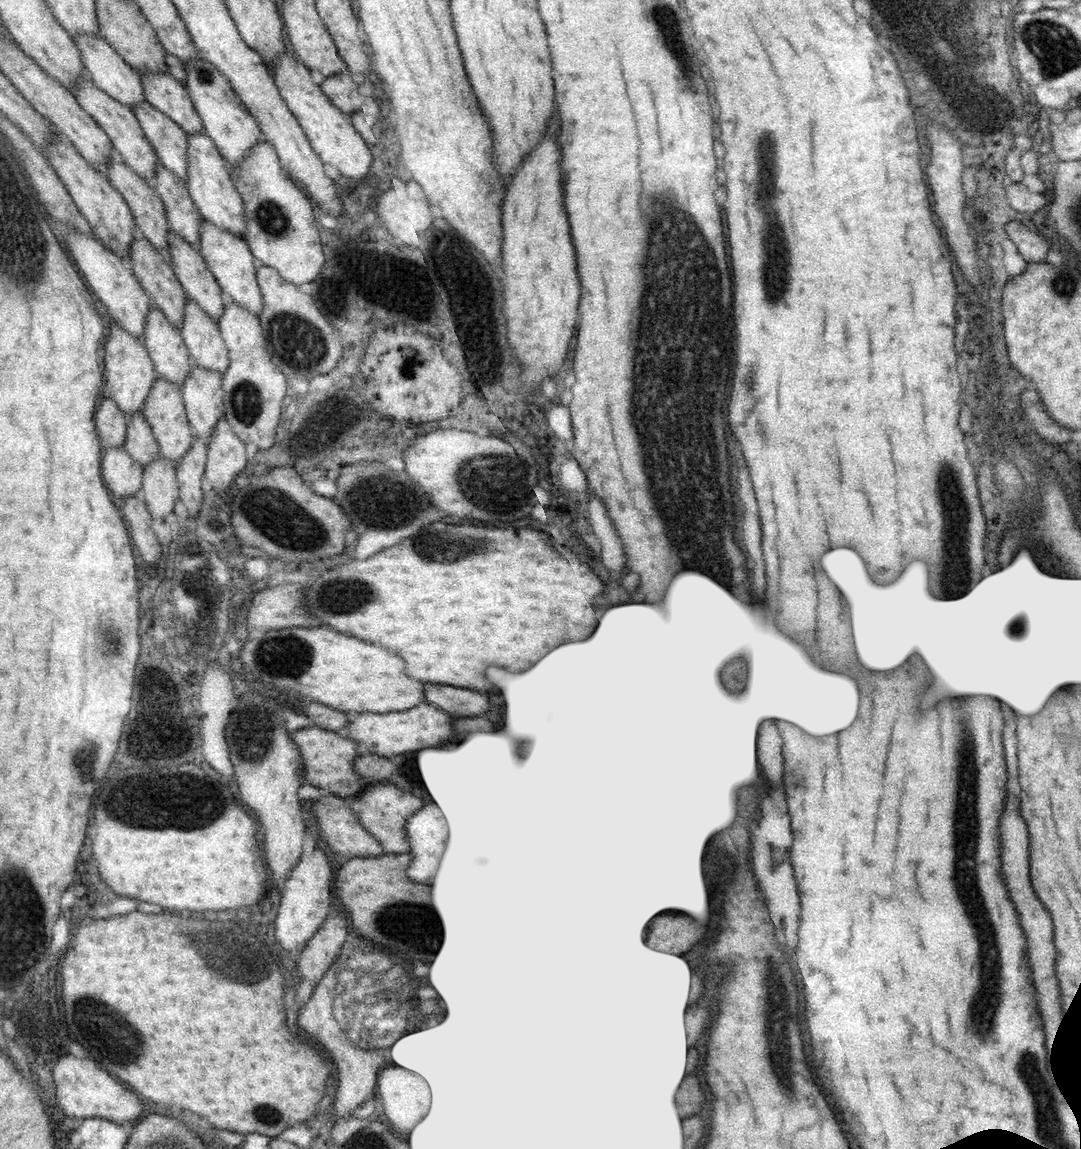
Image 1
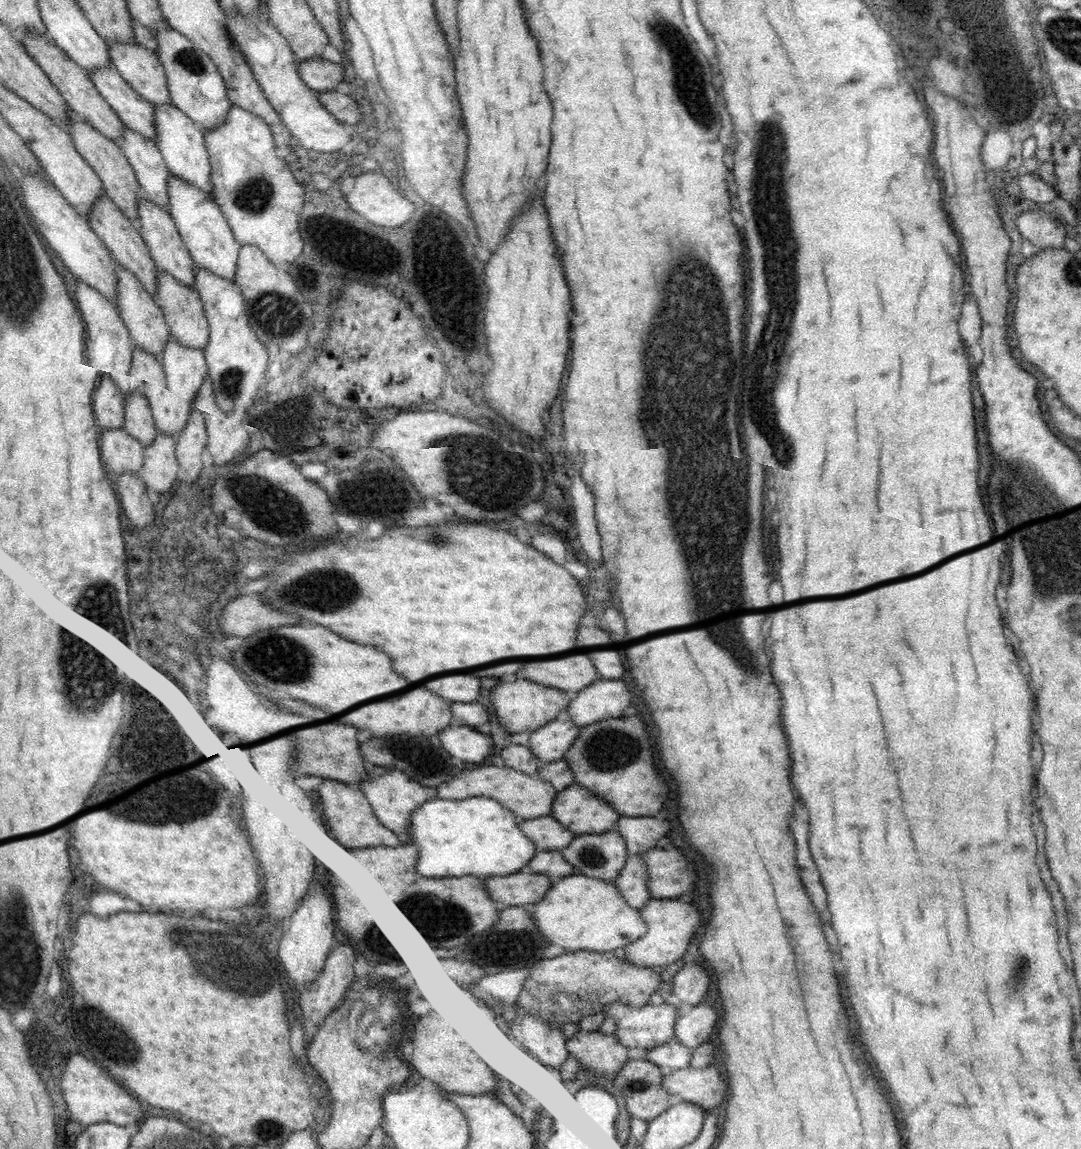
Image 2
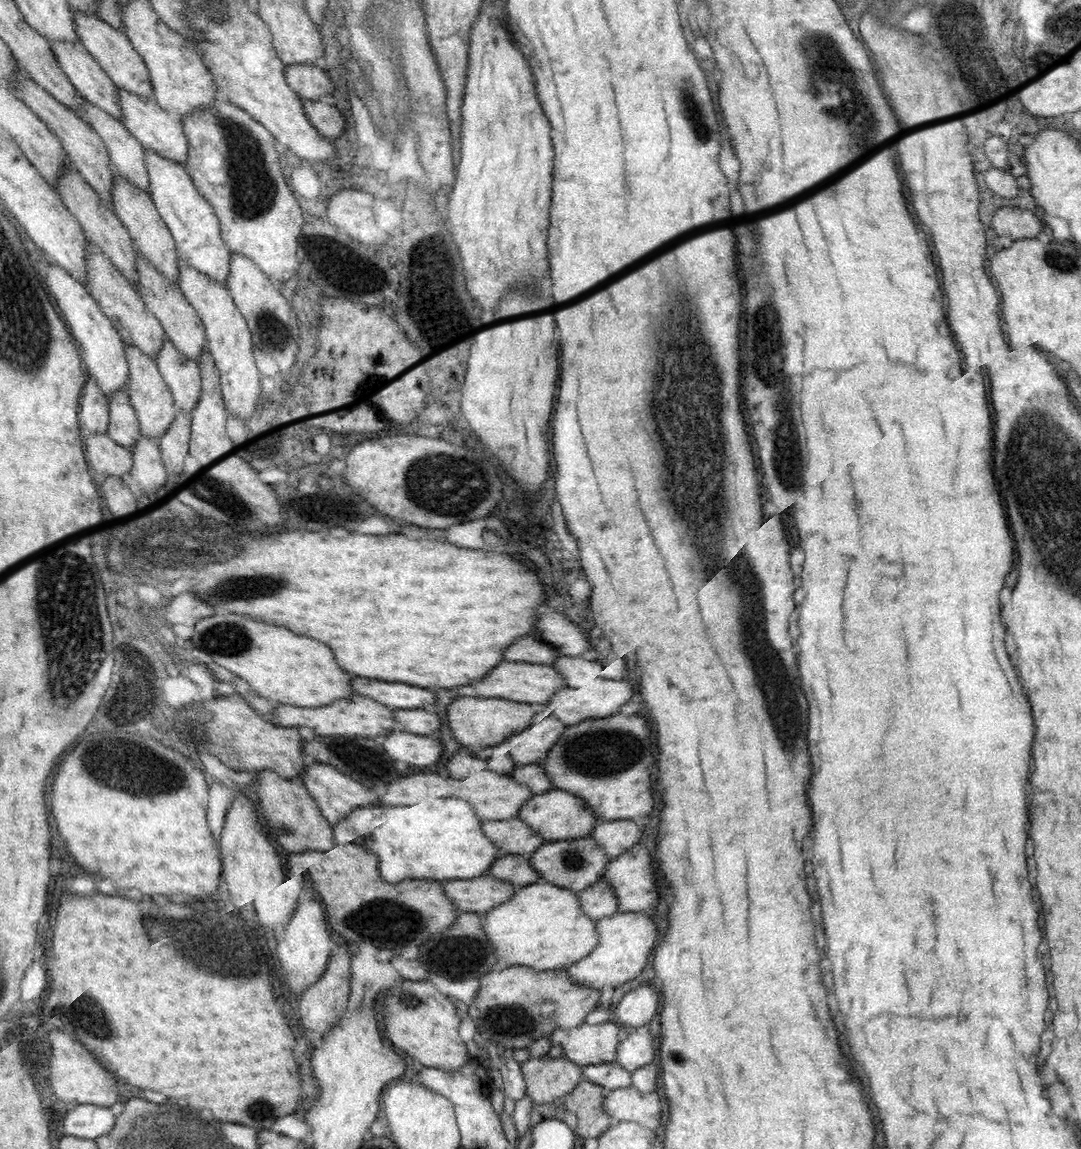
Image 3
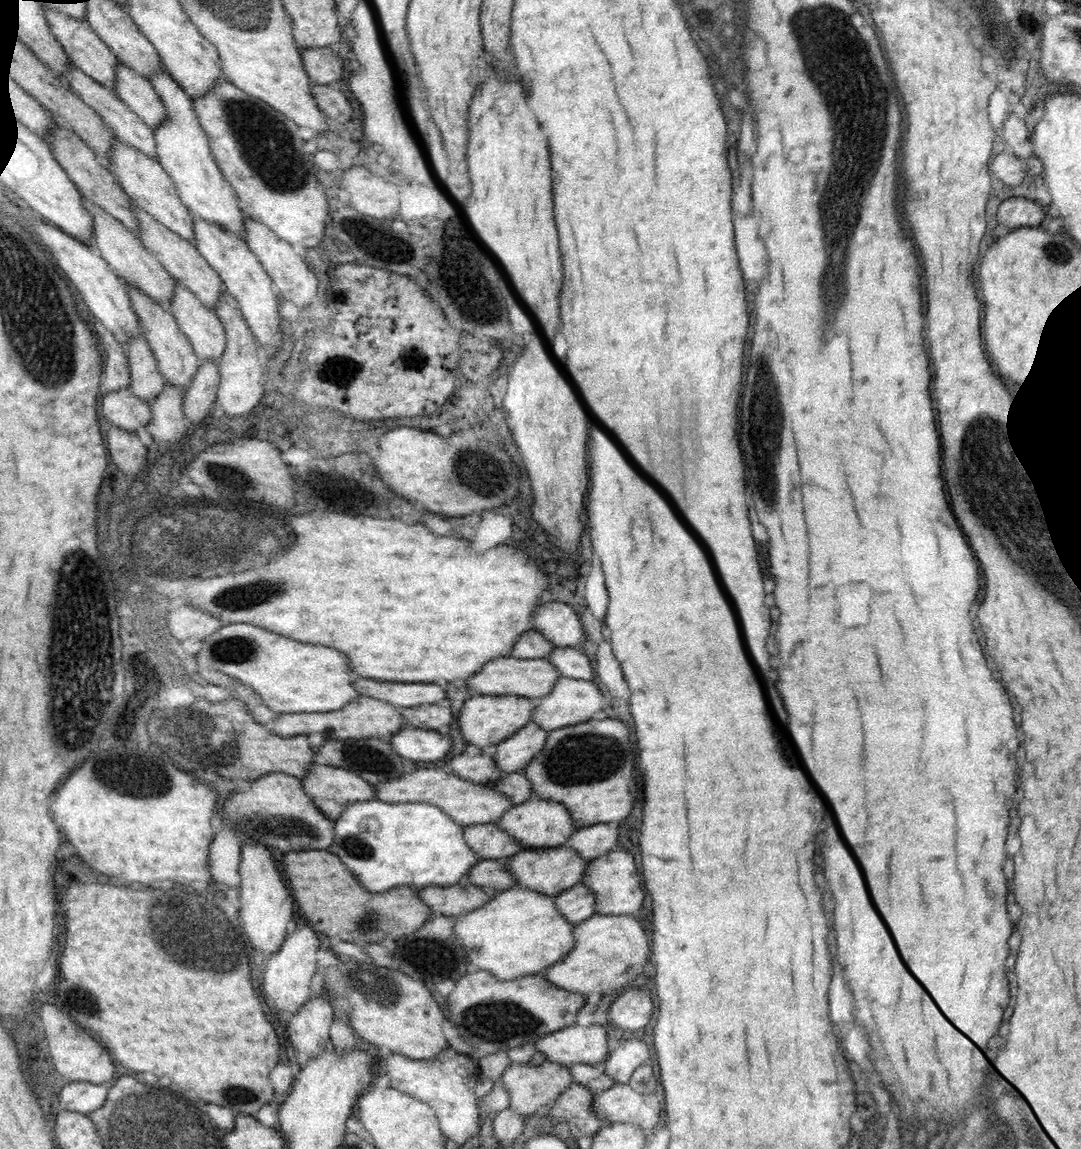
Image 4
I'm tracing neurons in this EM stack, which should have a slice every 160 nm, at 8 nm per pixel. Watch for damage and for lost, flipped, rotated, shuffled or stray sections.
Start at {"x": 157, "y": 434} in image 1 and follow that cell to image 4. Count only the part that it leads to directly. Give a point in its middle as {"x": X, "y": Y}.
{"x": 175, "y": 359}

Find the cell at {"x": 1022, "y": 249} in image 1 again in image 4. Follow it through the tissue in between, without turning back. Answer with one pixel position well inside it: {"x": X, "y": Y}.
{"x": 1015, "y": 213}

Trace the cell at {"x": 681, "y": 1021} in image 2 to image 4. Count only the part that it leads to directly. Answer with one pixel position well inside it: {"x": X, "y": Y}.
{"x": 630, "y": 1054}

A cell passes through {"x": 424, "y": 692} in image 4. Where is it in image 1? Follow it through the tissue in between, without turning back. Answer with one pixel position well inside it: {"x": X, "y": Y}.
{"x": 458, "y": 702}

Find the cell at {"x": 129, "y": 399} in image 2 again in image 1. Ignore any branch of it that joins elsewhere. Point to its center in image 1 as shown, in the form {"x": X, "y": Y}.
{"x": 141, "y": 444}

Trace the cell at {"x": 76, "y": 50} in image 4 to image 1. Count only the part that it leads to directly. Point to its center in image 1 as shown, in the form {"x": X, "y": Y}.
{"x": 169, "y": 141}

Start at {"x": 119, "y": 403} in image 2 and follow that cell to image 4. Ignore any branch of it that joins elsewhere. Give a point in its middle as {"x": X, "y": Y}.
{"x": 117, "y": 377}

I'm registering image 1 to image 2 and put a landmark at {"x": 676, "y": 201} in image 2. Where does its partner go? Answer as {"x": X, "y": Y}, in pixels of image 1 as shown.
{"x": 675, "y": 196}

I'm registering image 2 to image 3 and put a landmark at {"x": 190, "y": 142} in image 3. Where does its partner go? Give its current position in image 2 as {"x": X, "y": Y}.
{"x": 195, "y": 134}

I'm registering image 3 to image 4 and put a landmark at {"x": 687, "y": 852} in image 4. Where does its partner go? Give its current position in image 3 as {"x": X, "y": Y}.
{"x": 689, "y": 855}

